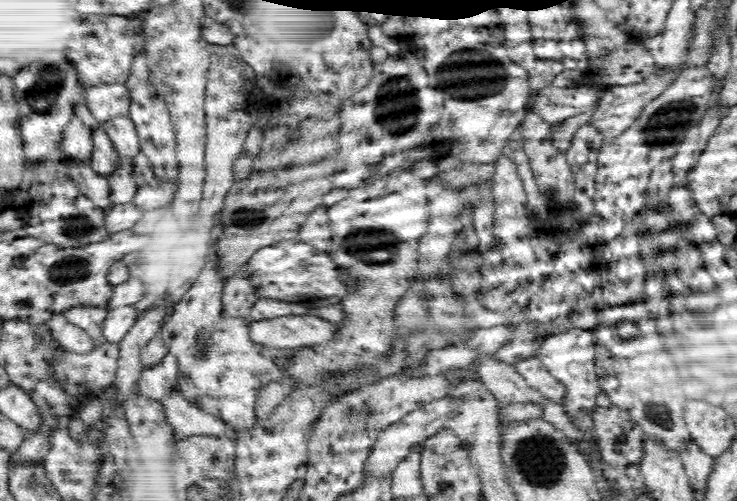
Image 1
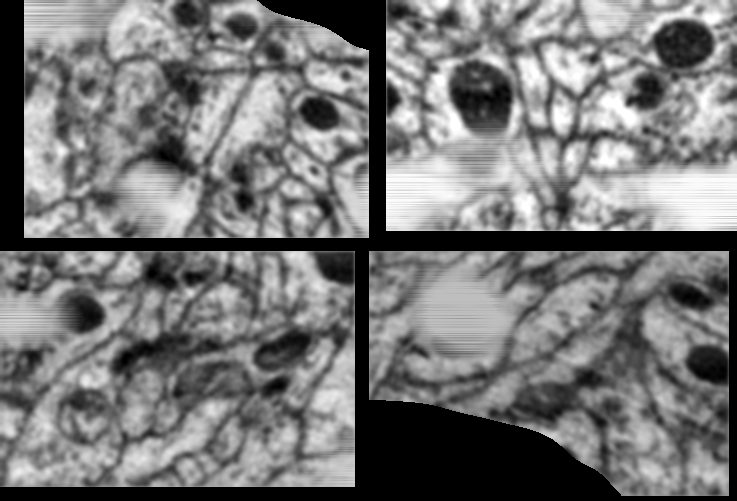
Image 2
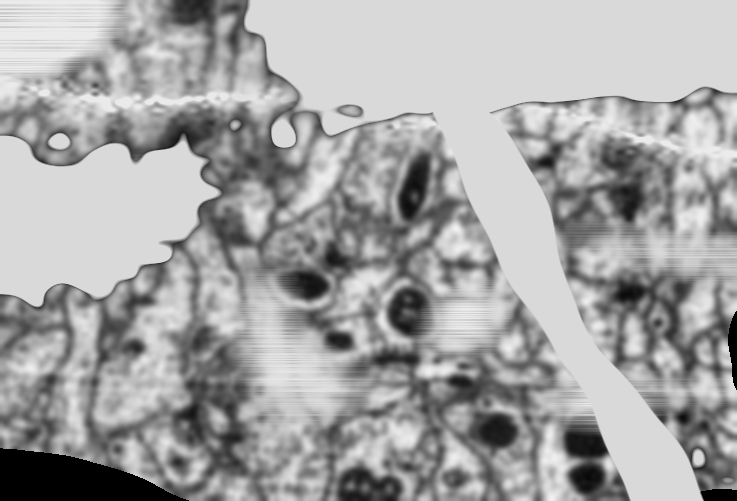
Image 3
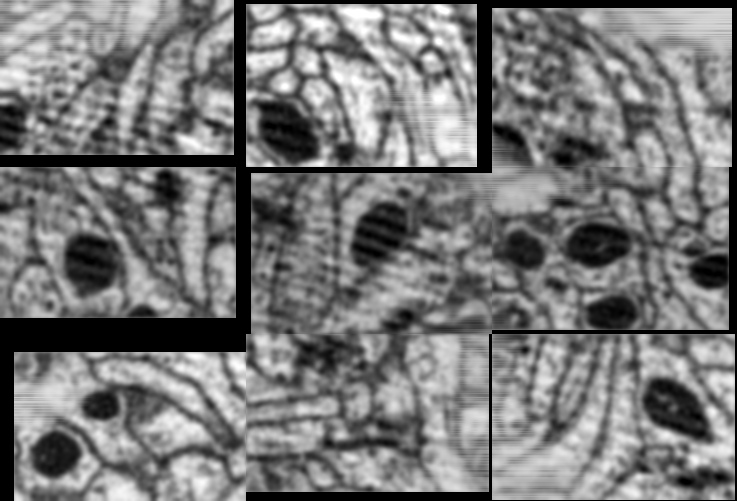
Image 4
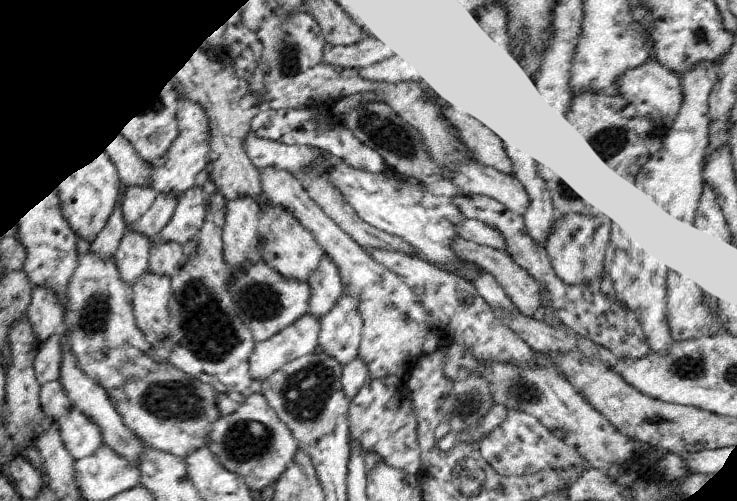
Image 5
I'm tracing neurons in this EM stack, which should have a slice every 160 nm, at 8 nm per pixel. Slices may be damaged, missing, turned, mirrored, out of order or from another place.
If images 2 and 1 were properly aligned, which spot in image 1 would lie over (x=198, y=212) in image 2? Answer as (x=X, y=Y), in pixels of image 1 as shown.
(x=201, y=202)

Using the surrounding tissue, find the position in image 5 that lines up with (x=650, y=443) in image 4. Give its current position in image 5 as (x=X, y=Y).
(x=423, y=311)

